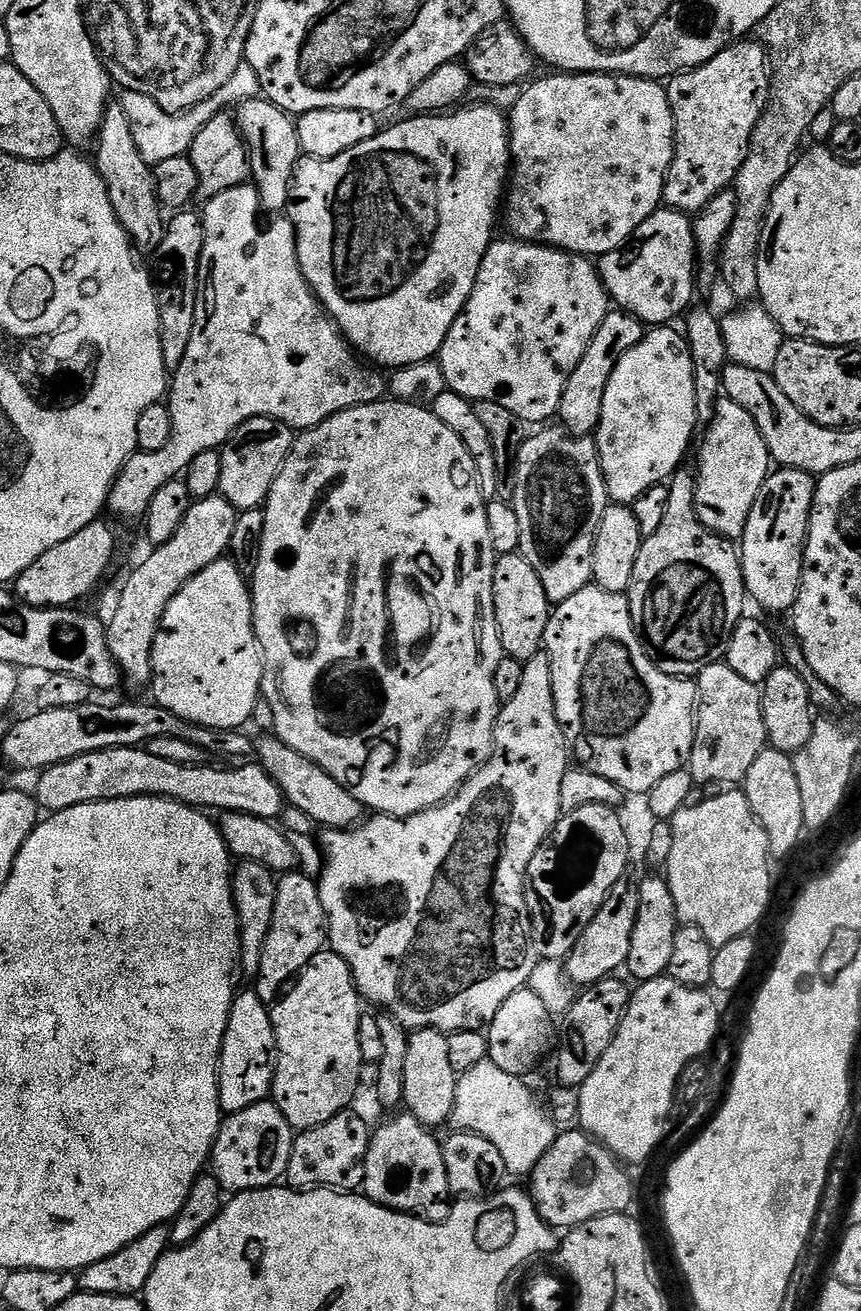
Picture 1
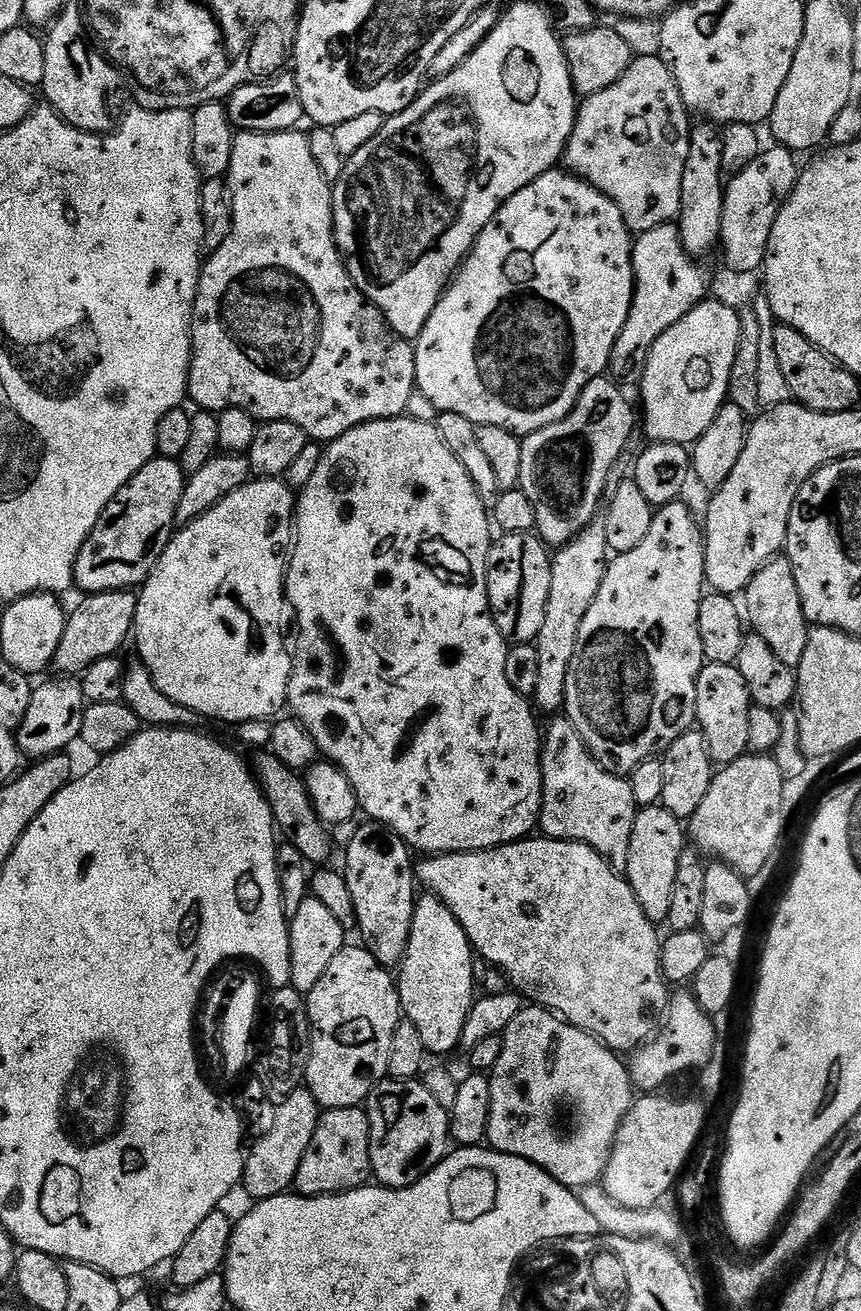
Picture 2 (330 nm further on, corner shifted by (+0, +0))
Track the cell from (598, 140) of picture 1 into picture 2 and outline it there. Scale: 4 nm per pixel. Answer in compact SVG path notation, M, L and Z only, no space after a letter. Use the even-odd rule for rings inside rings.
M637 55L614 86L583 97L576 109L576 125L568 139L563 163L568 163L566 168L571 175L588 181L620 207L629 232L639 234L654 230L654 226L671 224L680 214L682 174L686 170L686 154L690 154L692 124L688 116L690 110L682 102L682 94L659 55Z

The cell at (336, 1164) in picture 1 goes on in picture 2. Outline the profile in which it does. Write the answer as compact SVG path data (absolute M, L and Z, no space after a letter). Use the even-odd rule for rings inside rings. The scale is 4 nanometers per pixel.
M360 1106L321 1111L314 1138L310 1138L302 1166L298 1166L295 1191L302 1196L333 1196L335 1192L349 1192L365 1187L372 1179L367 1111Z

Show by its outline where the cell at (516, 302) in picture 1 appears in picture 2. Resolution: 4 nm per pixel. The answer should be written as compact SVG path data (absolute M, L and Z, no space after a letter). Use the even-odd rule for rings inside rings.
M553 170L530 182L530 186L518 190L518 194L507 200L482 230L476 244L461 264L460 271L444 289L438 306L434 306L434 314L430 314L422 334L416 337L417 389L426 394L430 402L434 402L437 413L462 414L462 418L470 418L472 424L502 426L502 430L510 430L521 438L566 418L566 414L570 414L578 402L584 387L609 371L614 342L618 342L618 334L622 334L622 326L626 326L632 305L632 292L636 289L632 265L633 243L633 233L628 231L628 223L624 221L620 207L579 176L573 176L564 170Z

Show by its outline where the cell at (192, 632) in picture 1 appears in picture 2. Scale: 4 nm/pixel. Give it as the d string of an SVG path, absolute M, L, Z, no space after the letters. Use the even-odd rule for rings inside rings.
M253 478L241 488L235 488L222 502L214 505L206 514L194 522L183 525L173 535L171 542L160 556L159 562L152 568L152 573L144 581L136 598L136 626L134 644L140 651L139 659L150 670L154 686L174 702L186 706L195 712L197 717L208 720L221 720L224 724L239 726L251 720L271 721L285 711L288 703L288 687L292 677L293 653L290 644L284 641L284 608L286 612L286 593L284 580L288 577L290 549L294 543L294 513L297 493L280 478Z

